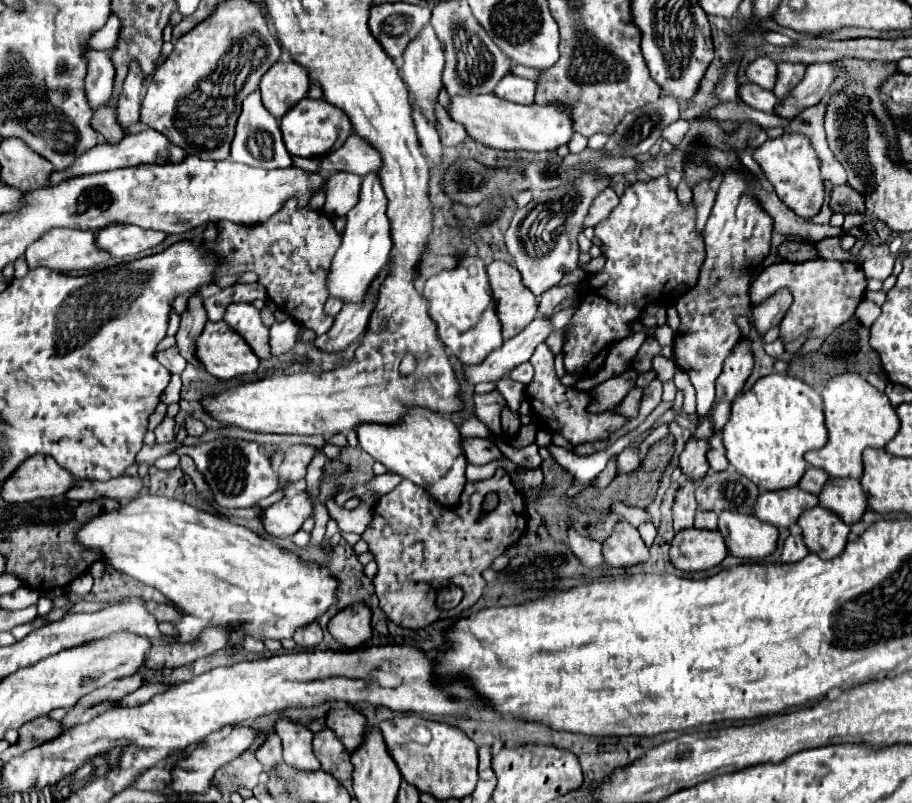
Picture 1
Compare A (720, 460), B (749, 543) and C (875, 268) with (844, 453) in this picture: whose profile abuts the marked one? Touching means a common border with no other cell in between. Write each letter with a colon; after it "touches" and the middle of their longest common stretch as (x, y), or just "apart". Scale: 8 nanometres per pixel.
A: apart
B: apart
C: apart

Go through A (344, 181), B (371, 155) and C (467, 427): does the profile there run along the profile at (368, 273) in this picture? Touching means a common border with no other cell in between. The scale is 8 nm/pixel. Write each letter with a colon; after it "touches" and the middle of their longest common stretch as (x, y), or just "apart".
A: touches (358, 197)
B: touches (369, 172)
C: apart

